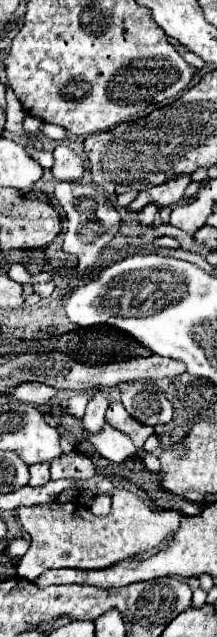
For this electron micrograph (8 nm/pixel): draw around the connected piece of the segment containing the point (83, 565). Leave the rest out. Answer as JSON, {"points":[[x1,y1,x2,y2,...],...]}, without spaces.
{"points":[[119,489,113,495,113,511,107,517,95,517,87,507,77,503,43,503,35,507,19,507,21,525,31,535,31,549,19,561,17,575,35,581,49,569,101,569,125,557,135,557,157,549,177,531,183,519,177,511,153,511,131,491]]}

